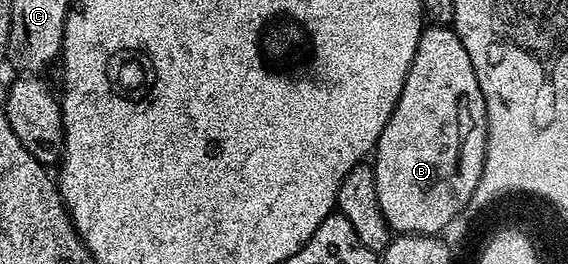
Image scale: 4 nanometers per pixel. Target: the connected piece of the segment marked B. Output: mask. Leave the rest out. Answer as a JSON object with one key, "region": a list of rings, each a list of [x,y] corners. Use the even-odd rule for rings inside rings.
{"region":[[[429,24],[418,39],[418,47],[414,51],[414,59],[410,63],[410,71],[406,75],[406,83],[402,87],[402,95],[398,99],[374,150],[378,207],[382,207],[382,215],[393,234],[403,235],[416,229],[441,229],[444,226],[444,221],[450,220],[452,213],[457,213],[460,205],[464,205],[464,201],[468,201],[468,193],[472,193],[472,188],[478,187],[478,179],[482,179],[482,167],[488,160],[487,142],[486,103],[482,95],[482,87],[478,87],[478,75],[474,75],[474,63],[470,63],[470,54],[466,52],[466,47],[462,47],[462,39],[458,39],[455,29],[447,25]]]}

